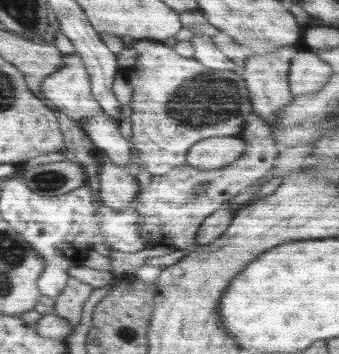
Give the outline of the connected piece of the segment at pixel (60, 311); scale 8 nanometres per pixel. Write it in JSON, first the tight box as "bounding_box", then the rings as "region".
{"bounding_box":[53,277,93,330],"region":[[[69,277],[63,291],[56,297],[53,312],[70,321],[74,330],[81,321],[85,302],[93,290],[92,285],[81,281],[79,278]]]}

